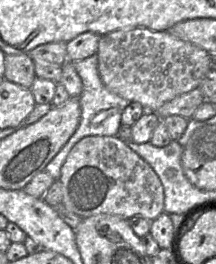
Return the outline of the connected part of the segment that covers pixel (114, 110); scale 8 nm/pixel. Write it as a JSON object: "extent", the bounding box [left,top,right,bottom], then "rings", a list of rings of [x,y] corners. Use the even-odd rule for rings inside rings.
{"extent":[44,53,130,180],"rings":[[[96,53],[90,57],[73,62],[73,65],[82,80],[83,90],[78,97],[81,107],[81,118],[79,125],[54,158],[46,165],[44,171],[49,173],[55,180],[59,180],[61,167],[64,164],[73,146],[86,136],[116,136],[121,124],[121,114],[130,104],[130,101],[109,91],[103,84],[98,72],[98,58]]]}

